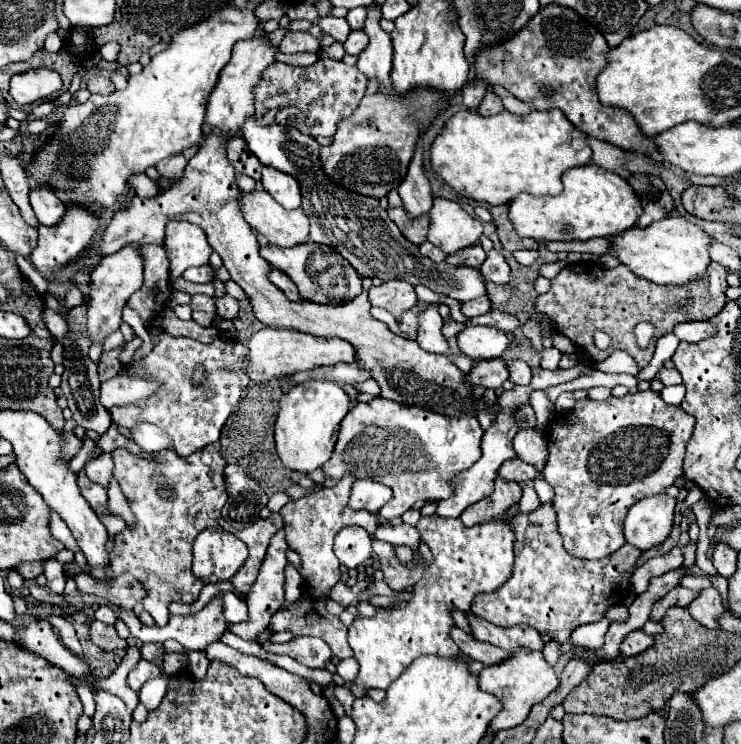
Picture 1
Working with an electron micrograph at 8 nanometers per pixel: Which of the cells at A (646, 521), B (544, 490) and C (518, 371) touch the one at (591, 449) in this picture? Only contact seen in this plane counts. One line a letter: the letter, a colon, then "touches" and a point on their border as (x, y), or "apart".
A: touches (630, 507)
B: touches (550, 486)
C: apart

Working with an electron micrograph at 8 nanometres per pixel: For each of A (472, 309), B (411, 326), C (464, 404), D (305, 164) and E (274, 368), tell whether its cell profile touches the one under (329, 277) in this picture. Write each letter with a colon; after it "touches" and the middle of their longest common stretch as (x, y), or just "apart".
A: apart
B: apart
C: touches (334, 304)
D: touches (340, 254)
E: apart

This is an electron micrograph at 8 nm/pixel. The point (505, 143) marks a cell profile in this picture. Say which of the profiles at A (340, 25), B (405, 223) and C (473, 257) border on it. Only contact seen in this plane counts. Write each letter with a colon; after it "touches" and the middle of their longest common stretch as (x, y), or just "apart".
A: apart
B: apart
C: apart

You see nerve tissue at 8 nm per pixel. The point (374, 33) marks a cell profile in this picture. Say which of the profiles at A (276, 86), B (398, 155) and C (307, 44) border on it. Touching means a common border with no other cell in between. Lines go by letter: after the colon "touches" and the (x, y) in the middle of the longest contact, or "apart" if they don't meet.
A: touches (362, 73)
B: touches (385, 94)
C: apart

